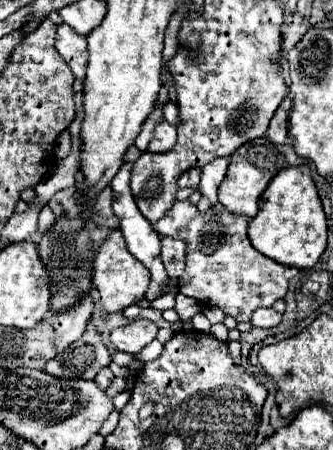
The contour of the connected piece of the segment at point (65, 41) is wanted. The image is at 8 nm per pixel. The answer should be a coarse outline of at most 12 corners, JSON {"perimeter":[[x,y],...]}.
{"perimeter":[[61,23],[55,49],[77,79],[85,79],[87,41]]}

